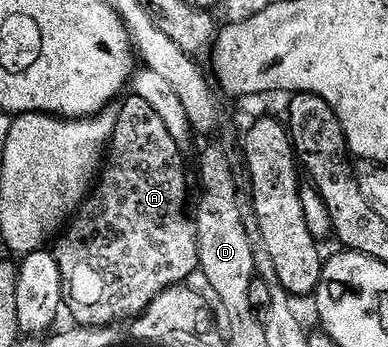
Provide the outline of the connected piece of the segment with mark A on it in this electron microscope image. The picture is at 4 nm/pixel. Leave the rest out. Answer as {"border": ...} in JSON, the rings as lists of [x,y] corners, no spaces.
{"border":[[[129,94],[129,99],[124,104],[119,104],[116,113],[116,124],[114,125],[114,133],[112,141],[108,144],[106,152],[106,162],[103,164],[102,170],[99,172],[98,178],[88,196],[80,205],[80,210],[72,216],[70,222],[63,228],[62,234],[59,236],[60,244],[54,247],[54,254],[58,261],[58,269],[62,273],[62,303],[73,315],[77,324],[86,327],[99,327],[101,325],[115,324],[115,319],[125,319],[131,321],[147,307],[150,301],[154,301],[154,297],[158,297],[168,287],[175,287],[183,284],[193,274],[197,274],[200,266],[200,258],[198,257],[198,241],[196,240],[196,224],[184,212],[184,190],[188,187],[188,179],[184,176],[184,155],[181,144],[174,141],[170,137],[169,130],[166,129],[165,122],[162,117],[154,113],[154,108],[149,102],[144,101],[142,97],[136,94]]]}

